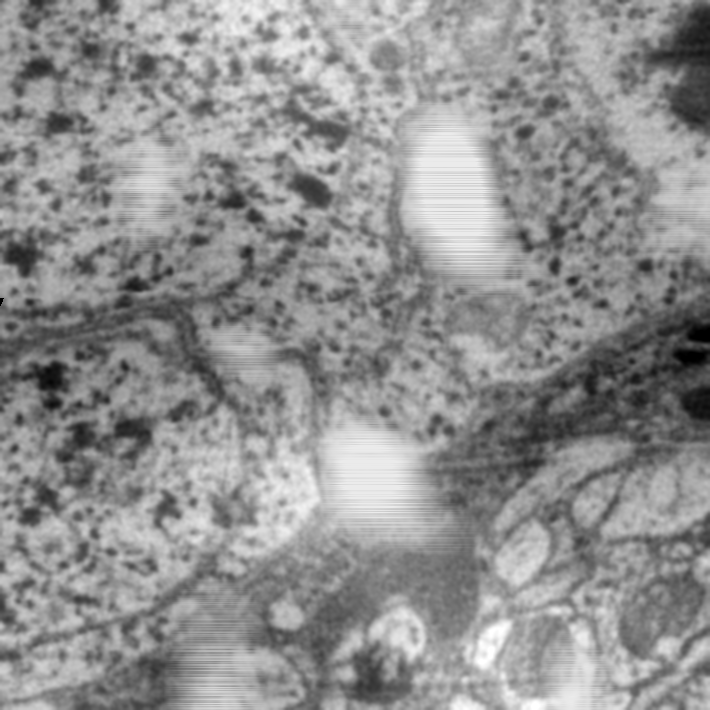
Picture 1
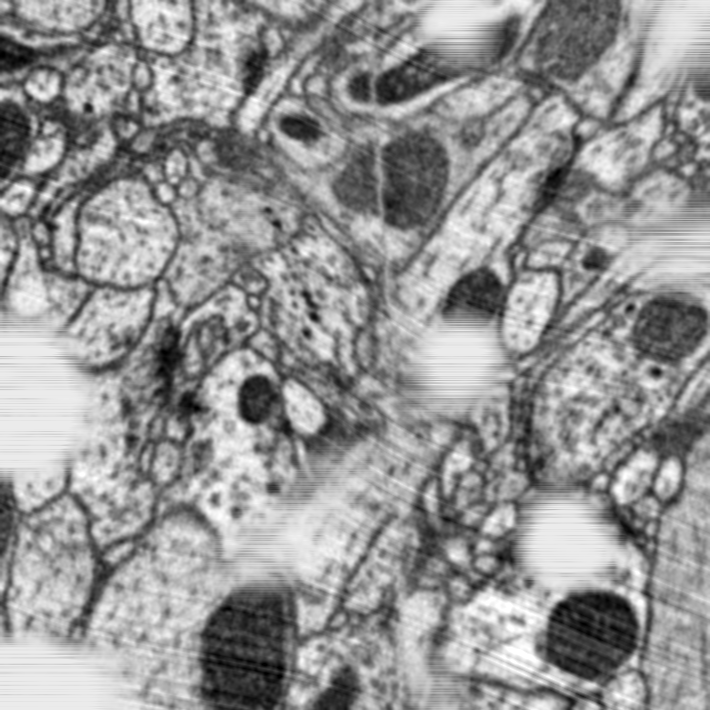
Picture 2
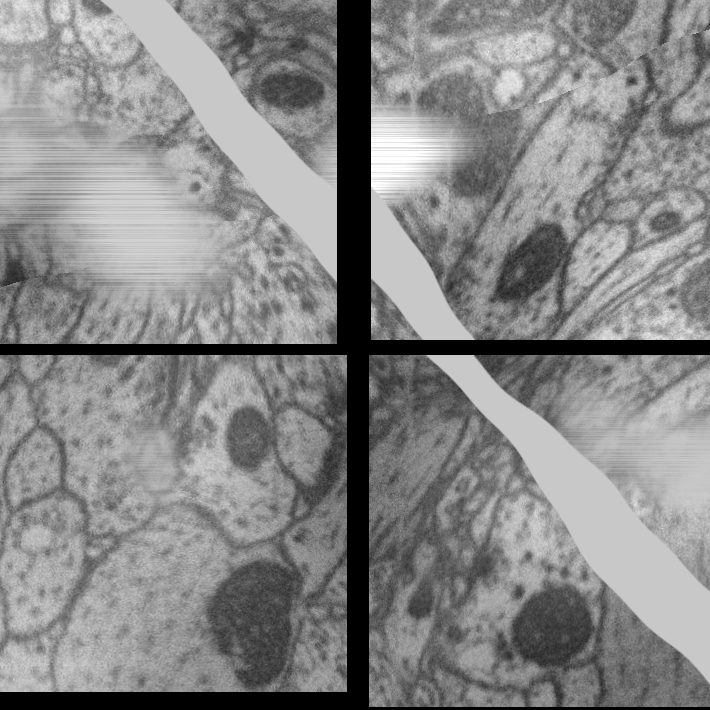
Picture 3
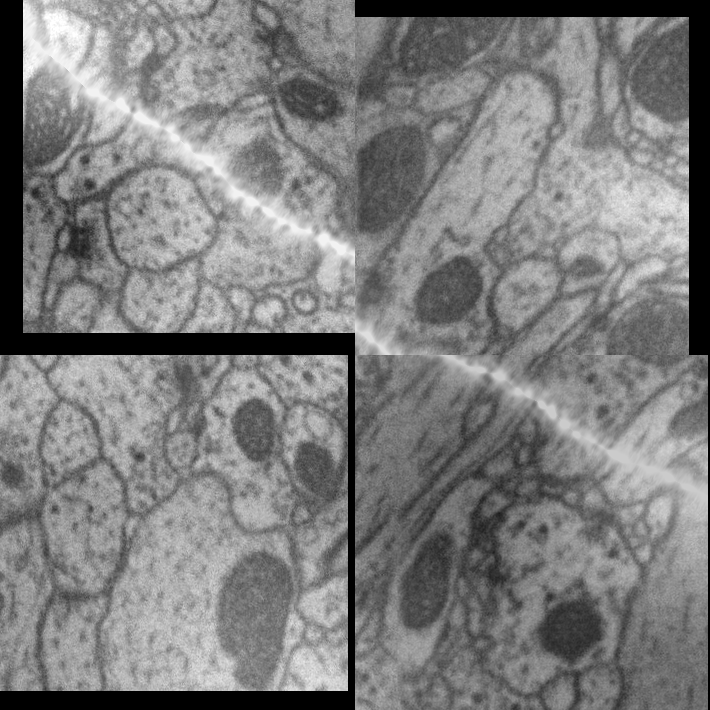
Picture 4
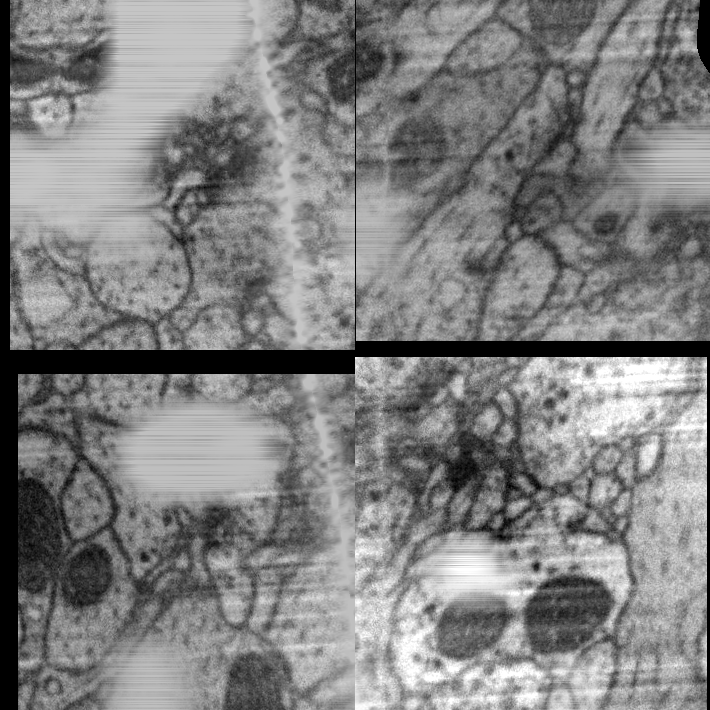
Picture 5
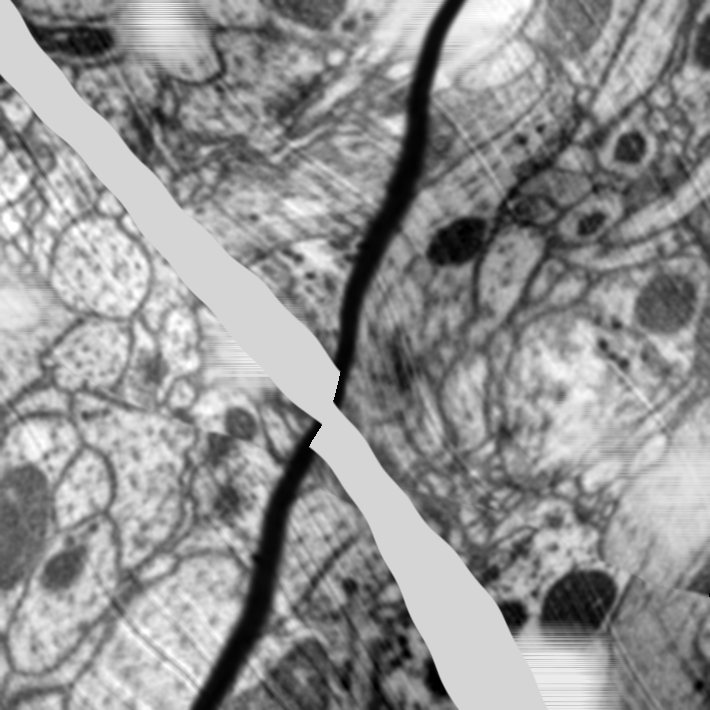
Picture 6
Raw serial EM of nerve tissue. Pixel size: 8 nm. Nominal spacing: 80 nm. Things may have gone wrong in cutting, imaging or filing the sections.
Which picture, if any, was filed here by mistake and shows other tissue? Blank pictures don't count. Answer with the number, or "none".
1

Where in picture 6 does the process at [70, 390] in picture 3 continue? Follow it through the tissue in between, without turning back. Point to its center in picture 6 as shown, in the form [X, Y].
[146, 443]

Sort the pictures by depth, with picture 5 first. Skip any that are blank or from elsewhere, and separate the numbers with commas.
5, 6, 2, 3, 4

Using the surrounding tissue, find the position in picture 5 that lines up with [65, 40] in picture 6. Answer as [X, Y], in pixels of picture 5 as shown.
[69, 68]

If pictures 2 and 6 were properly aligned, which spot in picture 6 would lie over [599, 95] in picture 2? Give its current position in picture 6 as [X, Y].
[598, 72]

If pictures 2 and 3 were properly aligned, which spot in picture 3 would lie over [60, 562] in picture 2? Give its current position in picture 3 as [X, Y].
[49, 556]

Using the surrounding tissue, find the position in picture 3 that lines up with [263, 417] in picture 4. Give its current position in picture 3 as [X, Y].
[257, 431]

